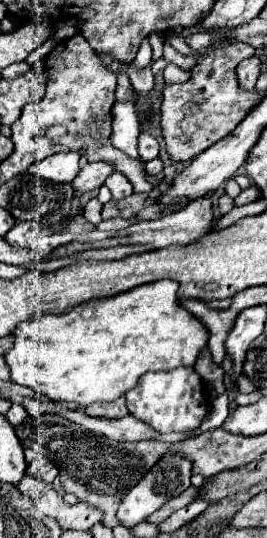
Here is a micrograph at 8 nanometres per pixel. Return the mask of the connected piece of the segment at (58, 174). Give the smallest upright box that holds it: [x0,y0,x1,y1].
[28,152,80,184]

